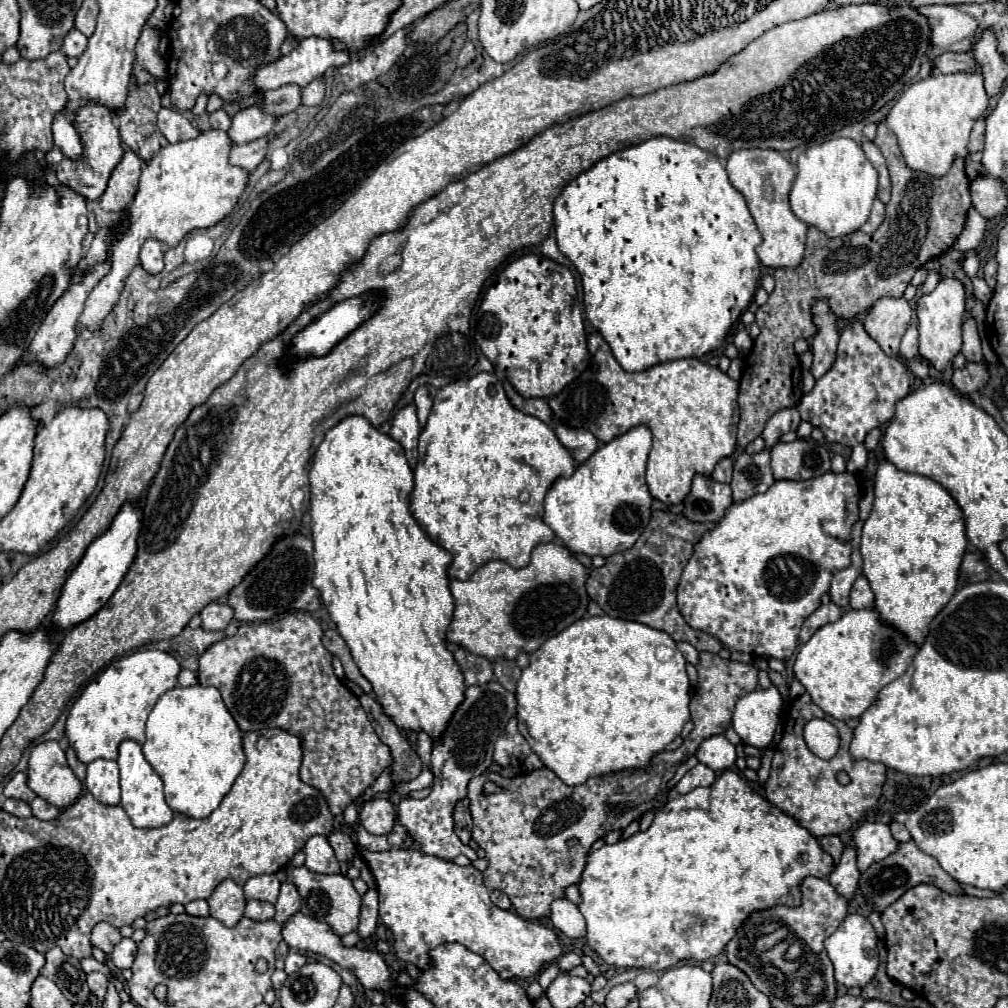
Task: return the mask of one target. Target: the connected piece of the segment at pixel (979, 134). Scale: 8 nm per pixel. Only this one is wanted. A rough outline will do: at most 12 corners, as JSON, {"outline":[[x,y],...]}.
{"outline":[[978,119],[970,135],[968,151],[984,147],[984,119]]}

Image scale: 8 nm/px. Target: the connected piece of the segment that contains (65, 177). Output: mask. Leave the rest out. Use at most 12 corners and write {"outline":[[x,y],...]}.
{"outline":[[78,109],[80,161],[64,159],[58,181],[88,201],[106,191],[124,155],[112,113]]}

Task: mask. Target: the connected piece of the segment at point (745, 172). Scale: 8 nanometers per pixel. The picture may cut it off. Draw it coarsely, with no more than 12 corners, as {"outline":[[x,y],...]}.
{"outline":[[738,149],[726,171],[764,237],[762,265],[798,267],[808,225],[774,149]]}

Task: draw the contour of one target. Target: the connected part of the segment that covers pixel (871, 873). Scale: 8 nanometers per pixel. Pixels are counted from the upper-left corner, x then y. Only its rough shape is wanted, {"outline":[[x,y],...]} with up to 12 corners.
{"outline":[[914,841],[898,843],[860,875],[864,899],[882,913],[908,889],[930,883],[962,893]]}

